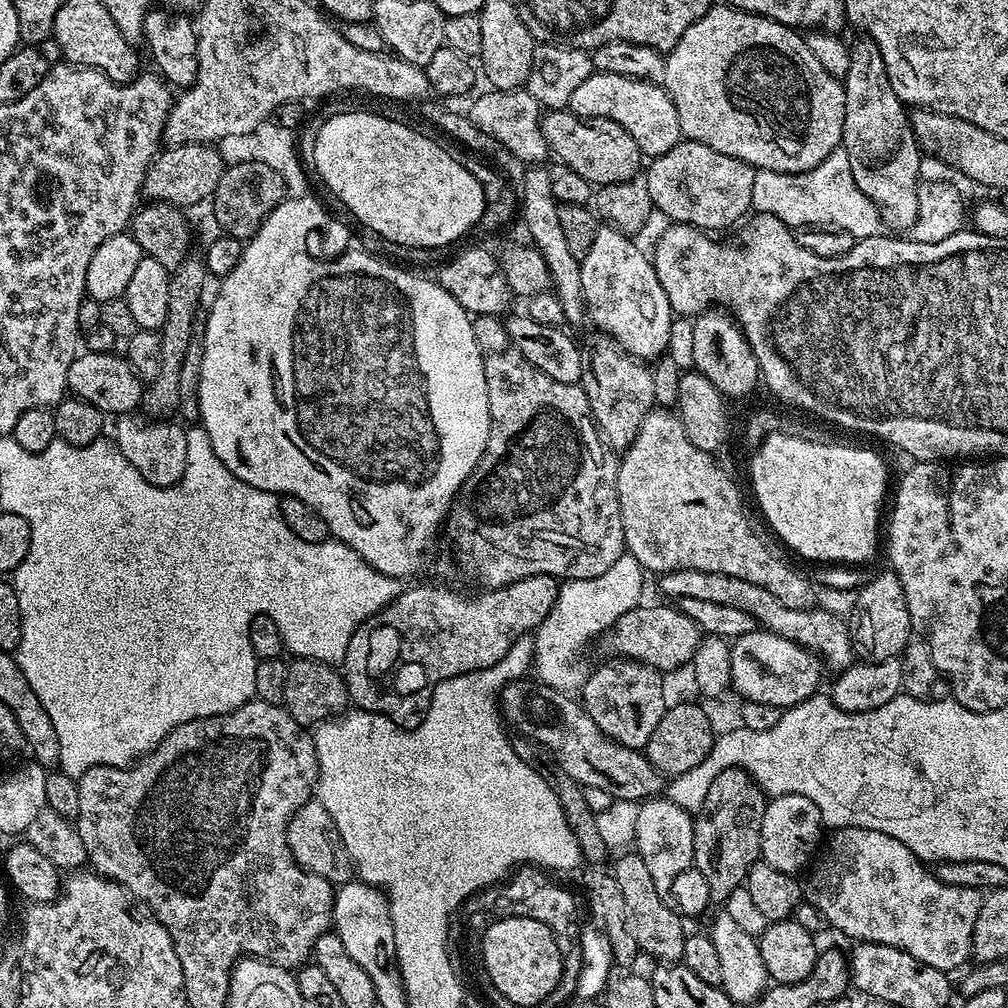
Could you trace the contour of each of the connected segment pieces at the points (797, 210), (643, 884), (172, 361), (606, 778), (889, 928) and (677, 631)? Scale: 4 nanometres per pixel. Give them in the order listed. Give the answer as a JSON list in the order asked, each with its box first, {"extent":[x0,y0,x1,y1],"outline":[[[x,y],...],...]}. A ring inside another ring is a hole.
[{"extent":[751,146,884,239],"outline":[[[843,146],[835,148],[822,163],[806,172],[759,169],[755,174],[751,200],[757,213],[777,216],[791,228],[823,224],[825,227],[845,229],[856,239],[864,239],[879,235],[880,226],[884,224],[879,208],[854,182],[849,155]]]},{"extent":[614,850,686,962],"outline":[[[628,850],[617,856],[620,857],[616,860],[614,875],[622,890],[622,899],[626,902],[626,911],[630,914],[630,930],[634,930],[637,949],[643,955],[645,952],[646,955],[653,956],[656,962],[679,961],[686,935],[685,921],[680,912],[658,894],[653,880],[650,879],[650,869],[646,867],[639,852]]]},{"extent":[142,254,206,418],"outline":[[[189,254],[170,276],[170,299],[166,310],[166,322],[159,329],[162,342],[162,370],[157,380],[151,381],[144,389],[142,408],[149,417],[168,418],[180,406],[180,371],[186,358],[186,350],[194,339],[192,332],[196,328],[196,311],[200,308],[200,299],[204,296],[204,276],[206,269],[199,255]]]},{"extent":[498,679,665,802],"outline":[[[530,679],[510,681],[499,693],[498,712],[509,729],[517,728],[521,737],[541,744],[556,759],[558,766],[574,778],[574,782],[606,790],[613,800],[643,802],[659,797],[665,791],[665,777],[650,766],[643,751],[622,746],[602,734],[598,722],[590,718],[583,703],[579,699],[571,700],[567,691]]]},{"extent":[806,828,982,973],"outline":[[[837,828],[831,835],[828,845],[826,845],[827,840],[823,845],[822,851],[824,850],[824,853],[821,854],[820,861],[817,862],[816,860],[811,865],[810,871],[812,870],[812,873],[808,876],[808,884],[806,880],[806,900],[807,903],[818,906],[818,910],[822,910],[822,914],[826,914],[828,923],[833,929],[837,928],[838,931],[845,932],[848,936],[853,936],[853,941],[856,942],[894,946],[898,950],[918,958],[918,962],[926,962],[926,966],[934,966],[938,970],[947,973],[951,973],[952,968],[958,967],[964,959],[966,961],[969,959],[972,951],[972,931],[974,930],[974,922],[978,918],[978,910],[982,899],[980,890],[959,888],[957,885],[948,885],[946,882],[940,881],[935,871],[925,861],[916,856],[902,842],[898,842],[898,838],[890,838],[890,834],[882,834],[878,830],[866,830],[865,828]]]},{"extent":[606,602,702,674],"outline":[[[660,602],[653,608],[637,606],[631,608],[622,618],[612,623],[606,633],[608,644],[617,652],[617,657],[628,662],[651,664],[657,672],[669,674],[675,668],[691,665],[692,656],[701,648],[702,633],[694,621],[679,607],[668,602]],[[669,604],[669,605],[668,605]],[[672,606],[672,608],[671,608]]]}]

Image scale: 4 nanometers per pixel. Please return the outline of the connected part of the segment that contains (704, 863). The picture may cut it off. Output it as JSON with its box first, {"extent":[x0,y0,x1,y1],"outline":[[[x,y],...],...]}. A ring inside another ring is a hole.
{"extent":[693,767,768,905],"outline":[[[728,767],[710,784],[706,798],[703,799],[702,806],[693,819],[695,826],[693,865],[704,875],[713,905],[727,903],[730,894],[747,879],[750,866],[756,864],[761,857],[762,820],[767,803],[768,798],[757,786],[756,781],[741,768]]]}

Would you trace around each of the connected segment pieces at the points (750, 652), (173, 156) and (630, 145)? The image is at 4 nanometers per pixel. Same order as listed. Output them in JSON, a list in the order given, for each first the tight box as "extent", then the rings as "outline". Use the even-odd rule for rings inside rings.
[{"extent":[731,634,818,709],"outline":[[[753,634],[741,636],[731,645],[732,654],[732,685],[733,689],[741,692],[744,700],[761,700],[766,706],[778,706],[780,709],[793,708],[801,700],[817,695],[816,688],[816,664],[818,668],[818,656],[815,652],[792,644],[786,638],[771,634]]]},{"extent":[143,143,226,210],"outline":[[[211,143],[172,144],[165,152],[163,149],[148,167],[148,173],[144,176],[143,199],[173,204],[181,210],[188,210],[191,204],[211,201],[225,167],[226,163],[220,156],[219,149]]]},{"extent":[540,110,642,185],"outline":[[[548,110],[541,115],[540,125],[551,155],[570,170],[582,174],[592,185],[626,182],[641,171],[642,153],[616,121],[604,117],[575,116],[571,110]]]}]

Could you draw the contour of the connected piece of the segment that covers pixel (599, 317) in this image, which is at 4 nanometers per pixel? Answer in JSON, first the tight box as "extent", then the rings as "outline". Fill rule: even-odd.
{"extent":[580,227,674,362],"outline":[[[597,227],[594,246],[590,246],[590,254],[586,254],[586,258],[580,261],[584,303],[587,315],[590,320],[592,316],[596,323],[593,325],[610,336],[629,356],[641,362],[655,362],[667,353],[674,313],[666,298],[666,290],[662,290],[662,282],[658,282],[656,267],[652,264],[649,253],[644,253],[636,243],[635,239],[623,236],[617,228]]]}

